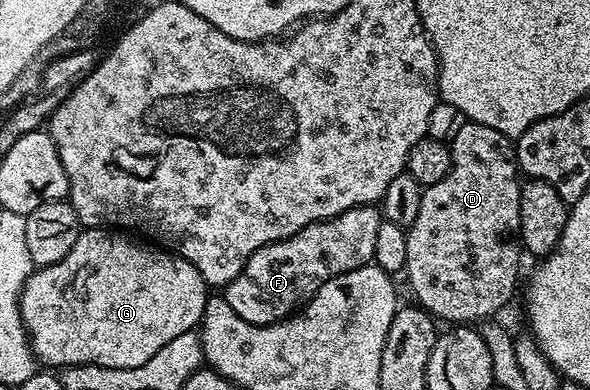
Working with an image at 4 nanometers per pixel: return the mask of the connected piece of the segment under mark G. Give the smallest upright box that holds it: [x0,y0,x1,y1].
[20,228,210,367]

